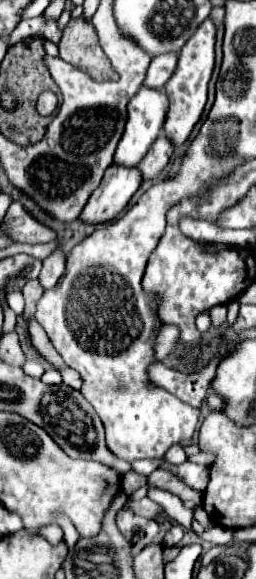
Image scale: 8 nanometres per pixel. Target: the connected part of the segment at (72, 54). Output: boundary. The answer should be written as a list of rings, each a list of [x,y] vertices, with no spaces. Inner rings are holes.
[[[72,18],[64,28],[64,36],[58,44],[60,58],[70,62],[78,70],[90,74],[94,80],[116,80],[118,74],[104,54],[94,26],[80,18]]]

